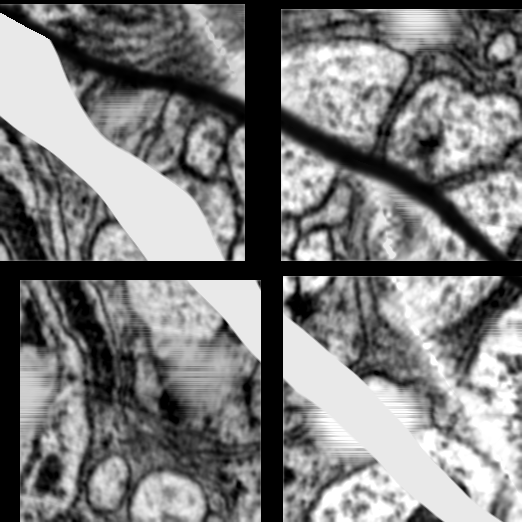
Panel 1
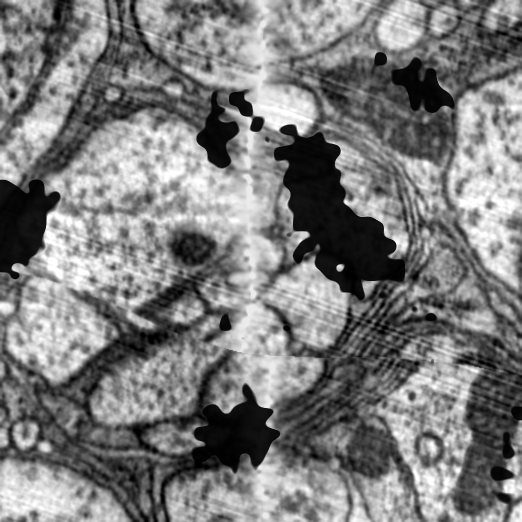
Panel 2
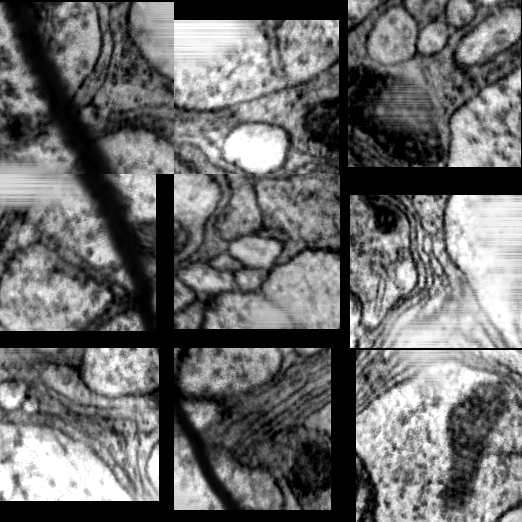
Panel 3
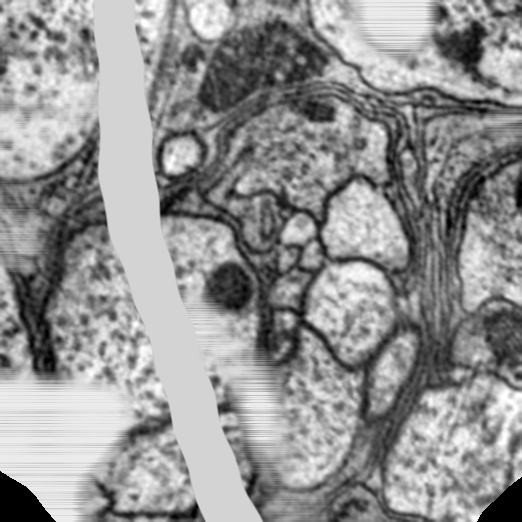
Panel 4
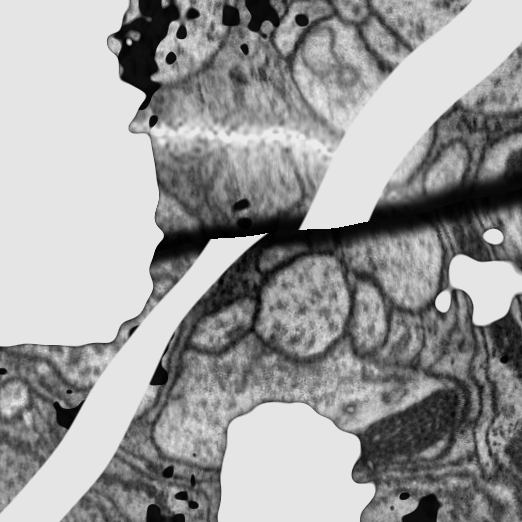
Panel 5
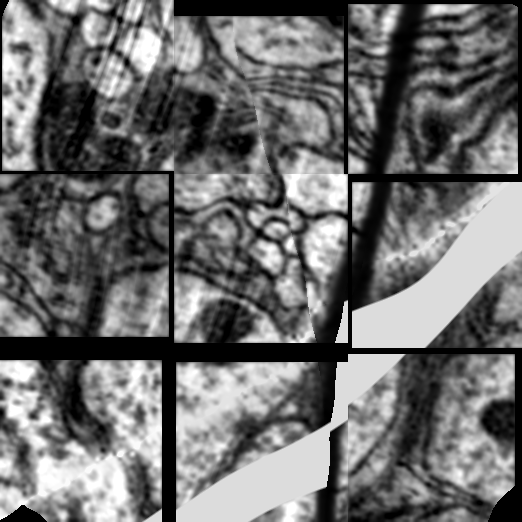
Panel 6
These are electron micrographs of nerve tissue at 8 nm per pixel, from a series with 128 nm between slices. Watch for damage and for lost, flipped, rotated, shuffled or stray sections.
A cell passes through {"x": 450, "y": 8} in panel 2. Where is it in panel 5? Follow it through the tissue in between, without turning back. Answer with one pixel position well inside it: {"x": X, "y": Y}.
{"x": 338, "y": 74}

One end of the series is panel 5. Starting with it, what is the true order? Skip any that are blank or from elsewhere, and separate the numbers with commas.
5, 1, 6, 4, 3, 2

